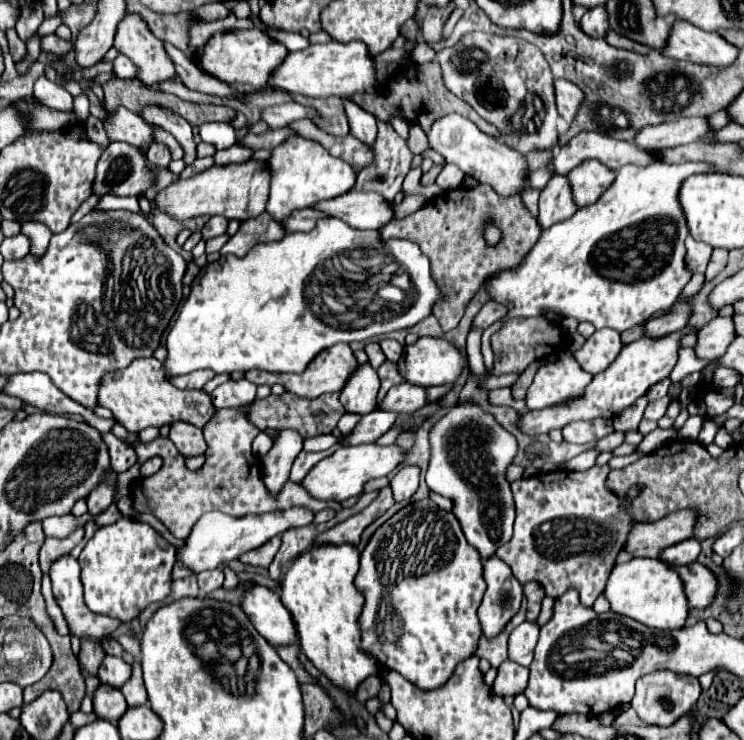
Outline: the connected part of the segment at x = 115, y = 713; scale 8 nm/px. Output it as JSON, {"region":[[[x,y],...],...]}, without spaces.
{"region":[[[100,684],[94,692],[94,714],[108,722],[118,722],[128,710],[126,700],[118,688],[110,688],[108,684]]]}

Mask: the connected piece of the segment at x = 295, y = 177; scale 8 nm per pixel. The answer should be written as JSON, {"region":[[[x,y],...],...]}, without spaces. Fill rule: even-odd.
{"region":[[[290,136],[280,146],[272,148],[272,154],[266,160],[266,166],[268,166],[270,176],[272,176],[266,212],[276,222],[290,216],[292,210],[310,208],[318,200],[328,200],[328,198],[346,194],[356,182],[356,172],[350,168],[350,164],[334,158],[316,140],[308,140],[302,136]]]}

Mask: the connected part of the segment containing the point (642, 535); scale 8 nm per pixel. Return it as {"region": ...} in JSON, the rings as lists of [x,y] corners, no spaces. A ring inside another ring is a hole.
{"region":[[[672,512],[654,524],[634,524],[628,532],[624,550],[632,556],[658,558],[664,548],[690,538],[692,526],[694,512]]]}

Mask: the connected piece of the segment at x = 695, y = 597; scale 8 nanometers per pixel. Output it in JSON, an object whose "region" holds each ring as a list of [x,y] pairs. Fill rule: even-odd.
{"region":[[[700,562],[672,566],[672,568],[680,574],[680,580],[684,582],[684,592],[690,606],[706,608],[716,592],[716,576]]]}

